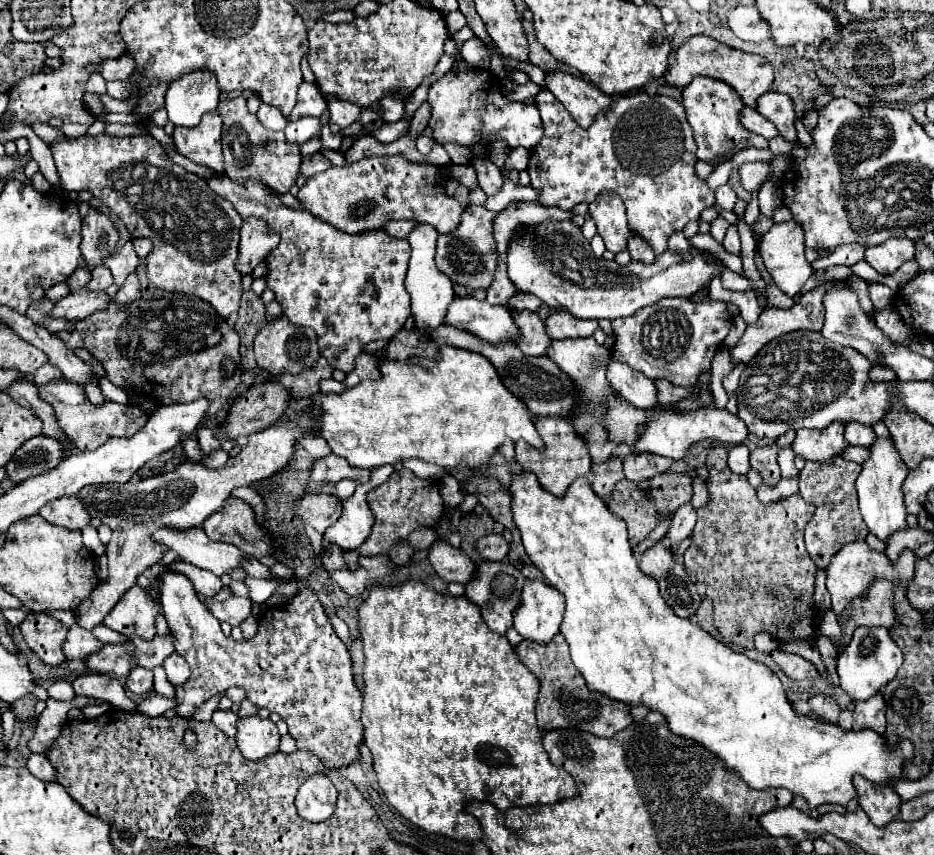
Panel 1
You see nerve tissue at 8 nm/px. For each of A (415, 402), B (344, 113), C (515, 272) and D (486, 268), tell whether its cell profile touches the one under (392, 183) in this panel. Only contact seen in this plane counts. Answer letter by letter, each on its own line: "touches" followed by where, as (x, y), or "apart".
A: apart
B: apart
C: apart
D: touches (456, 224)

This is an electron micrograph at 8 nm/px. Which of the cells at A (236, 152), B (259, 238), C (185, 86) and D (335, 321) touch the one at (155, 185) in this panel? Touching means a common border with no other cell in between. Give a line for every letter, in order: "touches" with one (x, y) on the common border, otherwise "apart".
A: apart
B: touches (238, 251)
C: apart
D: touches (225, 199)

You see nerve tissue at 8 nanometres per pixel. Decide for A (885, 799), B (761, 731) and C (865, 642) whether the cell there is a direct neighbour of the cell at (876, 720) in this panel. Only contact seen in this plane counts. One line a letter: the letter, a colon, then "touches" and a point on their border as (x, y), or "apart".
A: apart
B: touches (869, 728)
C: touches (868, 697)

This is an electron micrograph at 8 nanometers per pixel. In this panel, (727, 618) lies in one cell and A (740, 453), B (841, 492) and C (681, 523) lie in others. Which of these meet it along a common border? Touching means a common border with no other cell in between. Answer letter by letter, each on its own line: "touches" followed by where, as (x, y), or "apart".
A: touches (730, 467)
B: touches (805, 526)
C: touches (695, 523)

